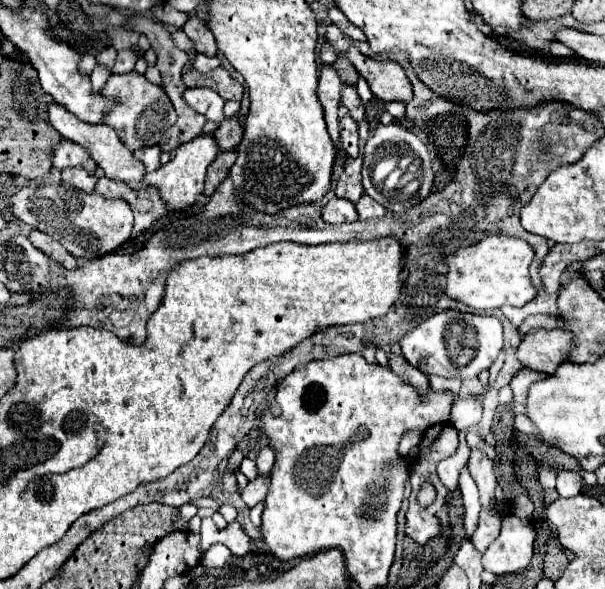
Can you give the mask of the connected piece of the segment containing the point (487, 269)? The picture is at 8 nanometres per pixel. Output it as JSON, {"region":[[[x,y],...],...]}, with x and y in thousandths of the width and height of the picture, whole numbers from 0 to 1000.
{"region":[[[803,401],[783,418],[760,421],[740,438],[737,499],[787,526],[810,526],[826,520],[866,520],[886,506],[886,489],[876,475],[876,448],[883,441],[879,418],[863,404]]]}

